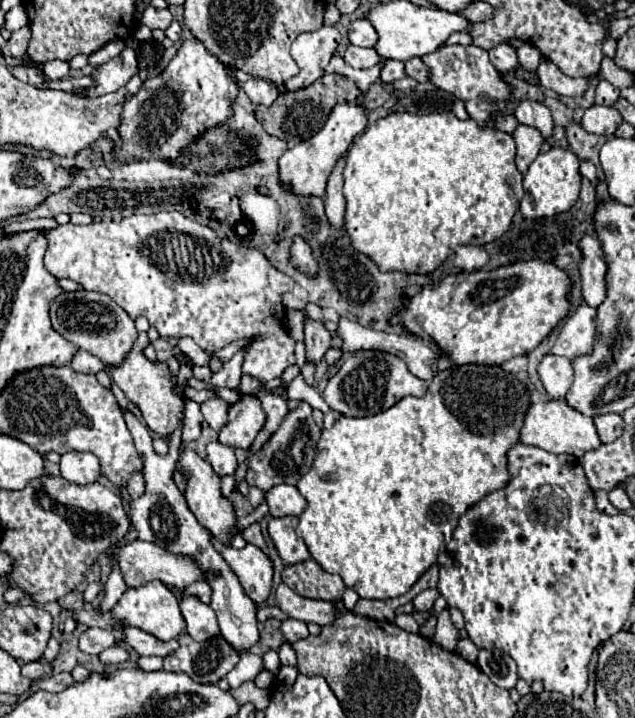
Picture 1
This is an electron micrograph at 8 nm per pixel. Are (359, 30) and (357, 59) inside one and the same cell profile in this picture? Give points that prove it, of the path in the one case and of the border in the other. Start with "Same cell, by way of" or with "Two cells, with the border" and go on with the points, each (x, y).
Two cells, with the border (351, 45), (368, 48), (374, 47)

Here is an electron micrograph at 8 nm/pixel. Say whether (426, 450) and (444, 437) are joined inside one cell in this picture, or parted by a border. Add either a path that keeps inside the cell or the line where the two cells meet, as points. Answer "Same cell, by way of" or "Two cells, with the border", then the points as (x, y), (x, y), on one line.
Same cell, by way of (433, 441)

